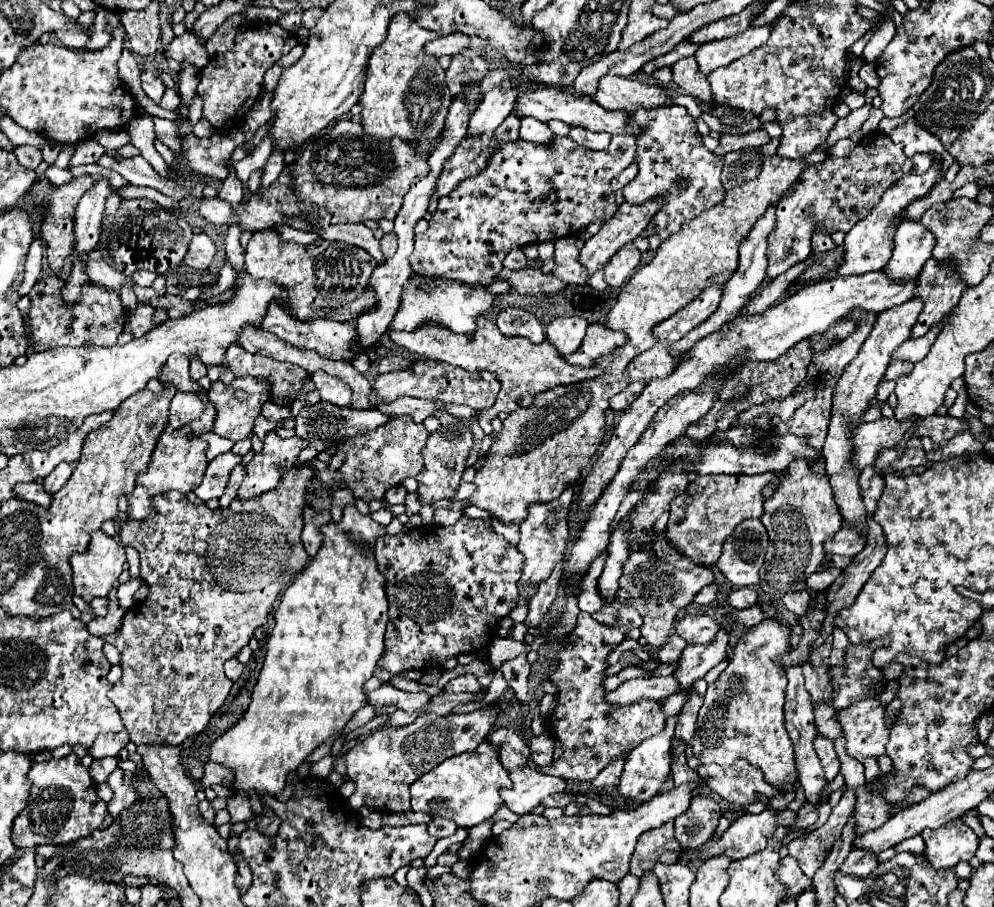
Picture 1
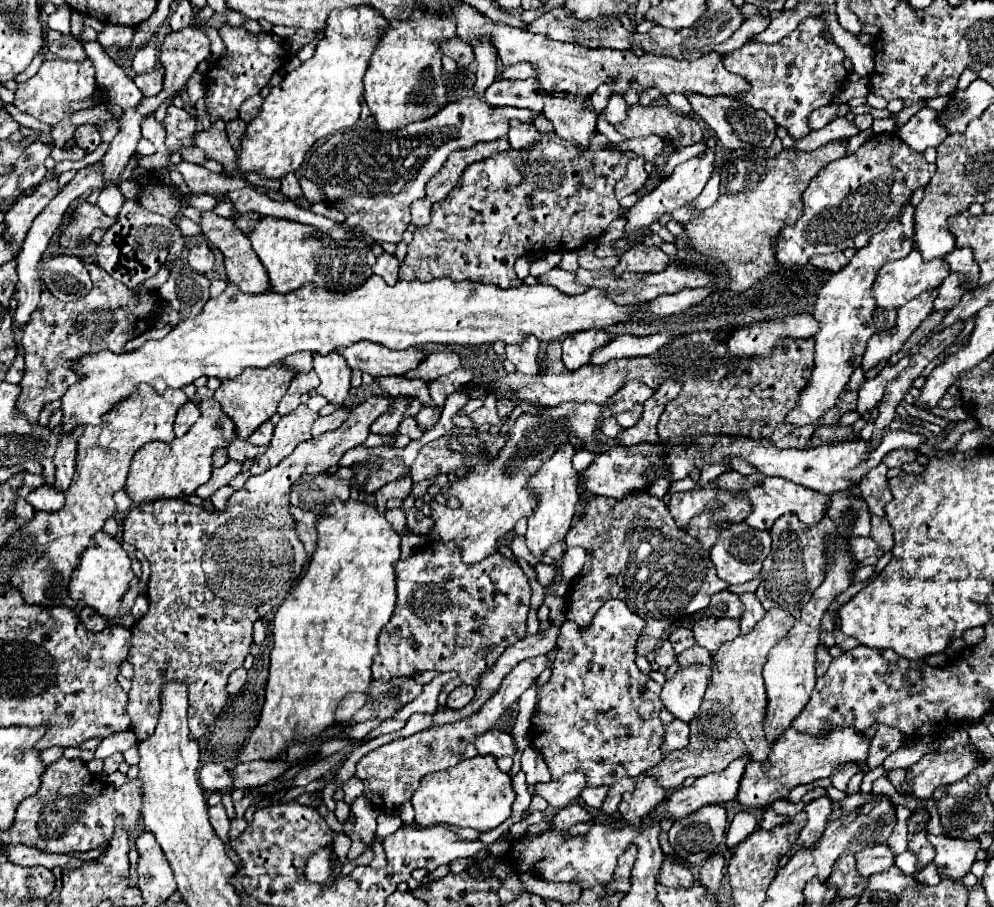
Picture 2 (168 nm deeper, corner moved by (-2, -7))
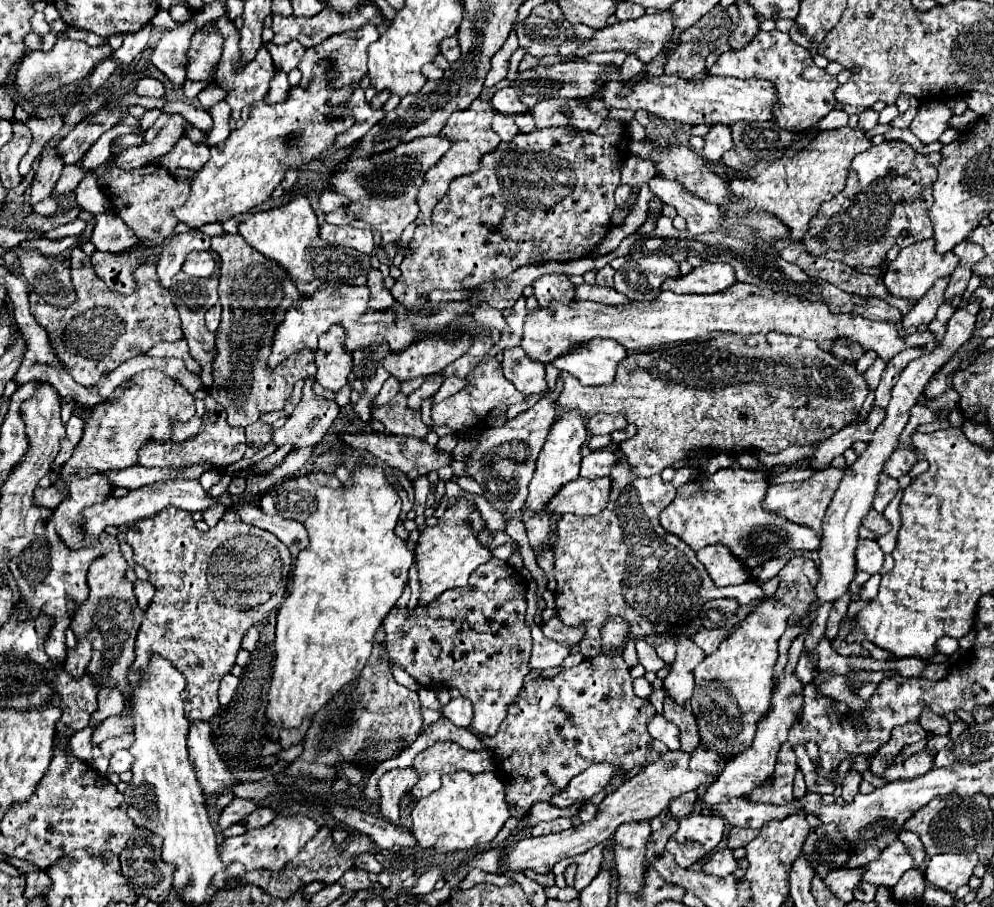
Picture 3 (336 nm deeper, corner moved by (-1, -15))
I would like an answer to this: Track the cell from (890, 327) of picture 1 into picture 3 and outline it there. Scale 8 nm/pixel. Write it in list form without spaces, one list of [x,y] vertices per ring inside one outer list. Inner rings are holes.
[[[939,279],[939,283],[935,283],[935,287],[931,287],[931,291],[927,291],[927,295],[923,295],[923,299],[919,299],[919,303],[915,303],[907,315],[903,315],[905,329],[929,325],[933,321],[933,317],[939,309],[939,301],[941,301],[941,305],[945,301],[943,293],[945,293],[947,283],[949,283],[949,279]]]

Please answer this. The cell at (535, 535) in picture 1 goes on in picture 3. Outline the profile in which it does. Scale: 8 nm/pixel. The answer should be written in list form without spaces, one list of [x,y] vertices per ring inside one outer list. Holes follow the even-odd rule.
[[[565,411],[561,415],[561,419],[555,421],[555,425],[551,427],[551,431],[547,435],[547,441],[545,441],[541,453],[539,453],[537,469],[535,469],[535,475],[529,483],[529,497],[521,507],[521,511],[531,513],[531,517],[523,519],[523,523],[525,523],[525,529],[527,529],[527,537],[531,539],[531,545],[535,549],[543,547],[547,543],[547,539],[551,537],[551,517],[555,517],[555,515],[547,511],[549,501],[563,489],[565,483],[579,477],[579,463],[581,463],[579,447],[585,441],[585,435],[587,435],[587,431],[585,431],[583,417],[577,411]]]

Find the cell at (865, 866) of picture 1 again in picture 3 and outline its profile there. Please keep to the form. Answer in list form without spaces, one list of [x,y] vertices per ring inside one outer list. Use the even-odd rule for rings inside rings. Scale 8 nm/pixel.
[[[901,841],[891,843],[879,859],[863,865],[863,881],[873,883],[873,885],[885,885],[885,887],[895,887],[897,881],[905,871],[909,871],[913,865],[913,857],[907,853],[907,847]]]

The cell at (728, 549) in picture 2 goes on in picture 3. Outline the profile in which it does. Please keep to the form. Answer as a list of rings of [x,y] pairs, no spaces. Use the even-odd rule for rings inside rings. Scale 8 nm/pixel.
[[[723,543],[707,545],[697,553],[697,559],[707,567],[713,583],[717,587],[727,587],[727,585],[741,585],[749,581],[749,569],[747,565],[731,553],[729,547]]]

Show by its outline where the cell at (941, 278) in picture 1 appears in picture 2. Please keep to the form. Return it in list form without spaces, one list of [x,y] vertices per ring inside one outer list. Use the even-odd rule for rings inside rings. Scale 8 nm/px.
[[[956,247],[946,255],[946,261],[952,275],[948,275],[948,279],[944,279],[944,283],[938,287],[940,293],[934,299],[936,309],[956,307],[960,297],[978,285],[978,267],[970,247]]]

